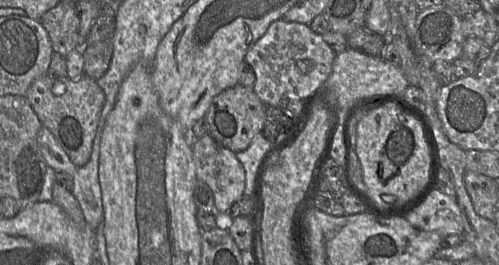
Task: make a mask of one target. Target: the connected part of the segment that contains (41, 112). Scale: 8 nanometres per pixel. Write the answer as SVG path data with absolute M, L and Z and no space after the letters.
M46 73L32 82L26 97L42 125L53 133L70 160L77 167L86 164L91 156L93 140L105 103L105 93L97 81L85 74L78 78L69 78Z

